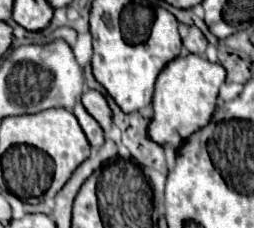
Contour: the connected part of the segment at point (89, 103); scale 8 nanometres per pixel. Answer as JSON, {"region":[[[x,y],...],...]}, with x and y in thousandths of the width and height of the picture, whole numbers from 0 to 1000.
{"region":[[[339,399],[323,417],[323,452],[339,469],[339,487],[402,548],[402,566],[433,566],[441,548],[441,487],[425,469],[425,443],[417,425],[394,408],[394,399]]]}

